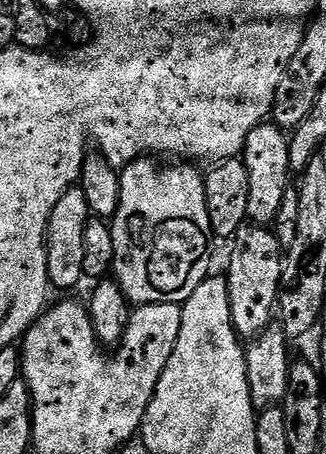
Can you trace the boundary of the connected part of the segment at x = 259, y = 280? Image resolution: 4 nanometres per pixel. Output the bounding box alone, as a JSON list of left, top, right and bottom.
[225,225,285,341]

